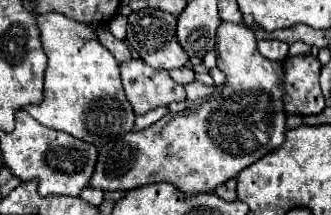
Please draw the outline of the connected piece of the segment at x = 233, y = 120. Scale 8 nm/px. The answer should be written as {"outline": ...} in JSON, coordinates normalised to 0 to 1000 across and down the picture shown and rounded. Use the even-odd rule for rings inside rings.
{"outline":[[[671,102],[653,167],[653,251],[659,316],[683,344],[683,400],[653,428],[640,456],[616,465],[568,530],[520,530],[441,605],[387,614],[369,651],[320,670],[302,688],[290,800],[272,837],[272,865],[302,884],[399,884],[435,856],[465,847],[520,847],[562,902],[628,893],[653,865],[713,828],[737,781],[816,716],[828,688],[852,679],[864,623],[864,512],[852,474],[858,437],[858,288],[828,288],[798,270],[773,233],[767,149],[743,121]]]}

